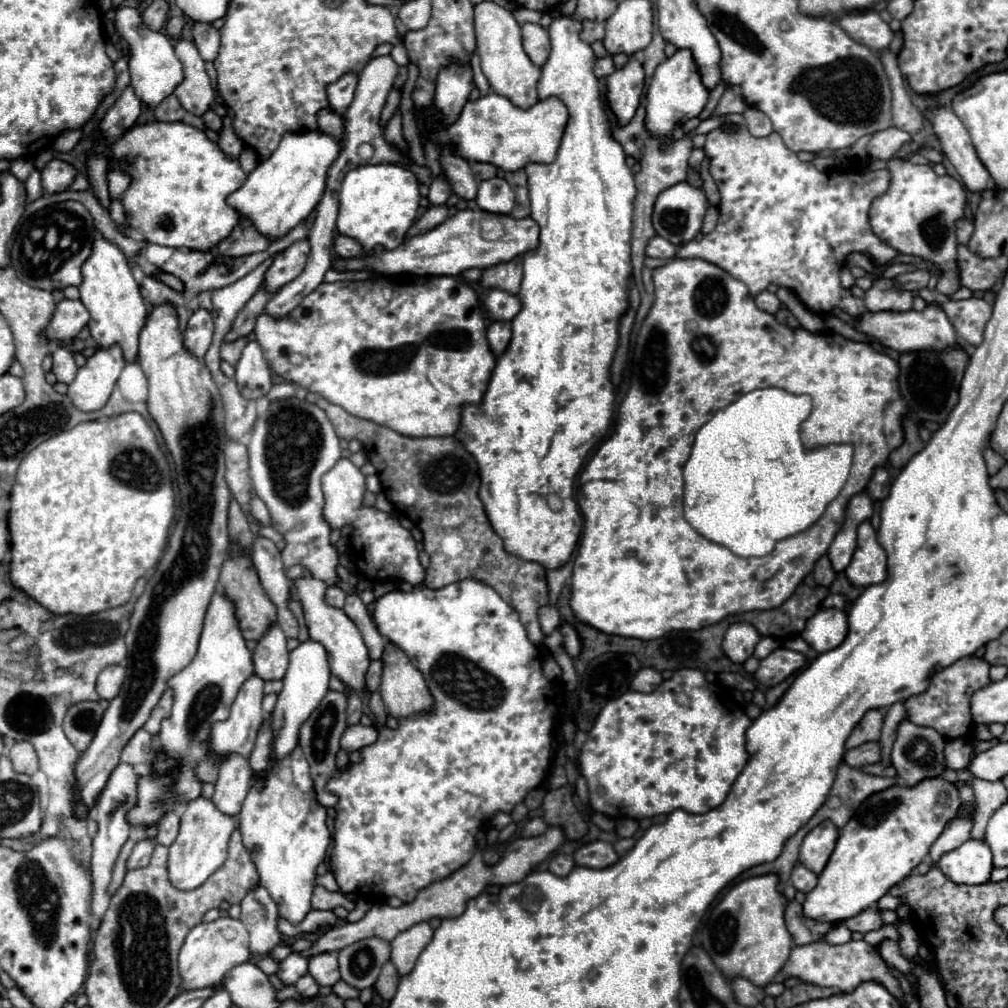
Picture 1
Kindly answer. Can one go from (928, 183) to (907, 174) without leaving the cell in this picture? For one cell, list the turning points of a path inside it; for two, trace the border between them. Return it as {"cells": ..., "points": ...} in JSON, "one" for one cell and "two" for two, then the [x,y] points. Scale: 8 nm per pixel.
{"cells":"one","points":[[911,170]]}

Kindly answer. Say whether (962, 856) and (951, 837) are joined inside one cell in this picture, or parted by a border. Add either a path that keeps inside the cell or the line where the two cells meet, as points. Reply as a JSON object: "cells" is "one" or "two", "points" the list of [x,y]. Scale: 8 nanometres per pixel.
{"cells":"two","points":[[938,867],[943,855],[954,851],[957,847],[961,847],[970,838]]}

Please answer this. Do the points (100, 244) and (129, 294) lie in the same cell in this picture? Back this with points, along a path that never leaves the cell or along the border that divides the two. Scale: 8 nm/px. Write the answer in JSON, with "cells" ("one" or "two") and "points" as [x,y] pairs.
{"cells":"one","points":[[121,289]]}

